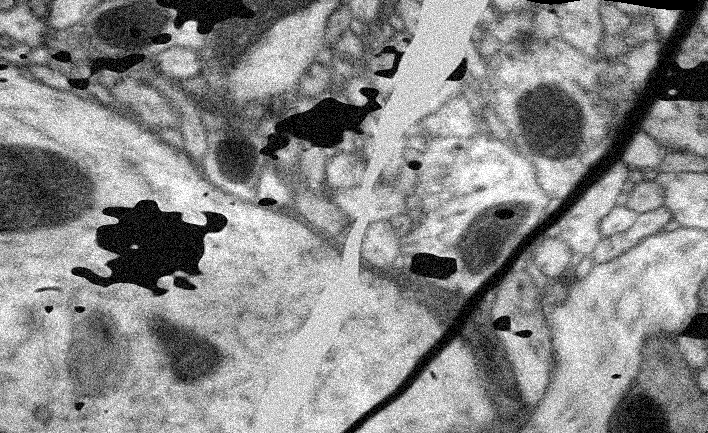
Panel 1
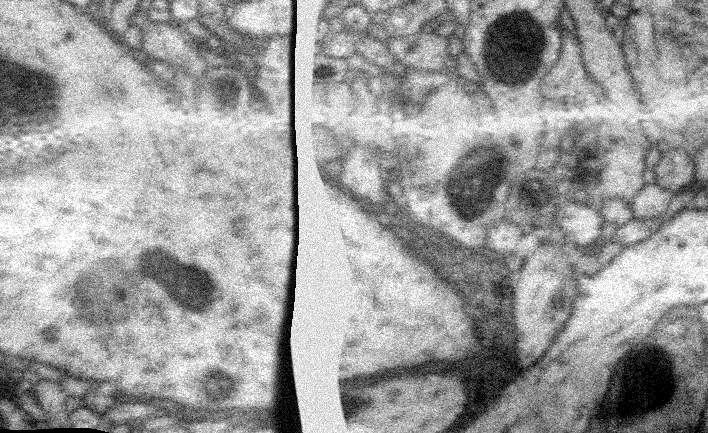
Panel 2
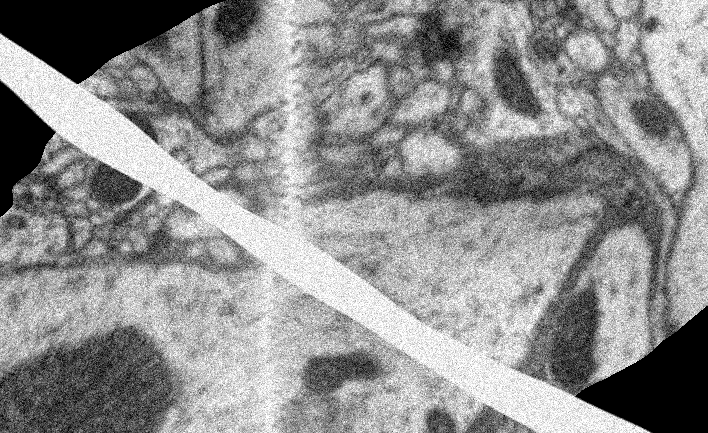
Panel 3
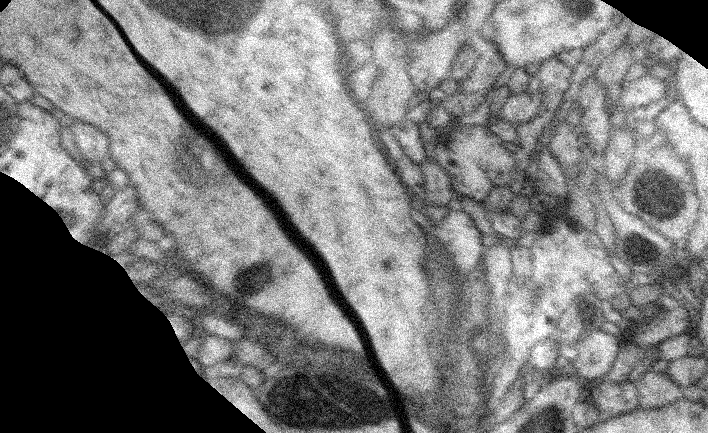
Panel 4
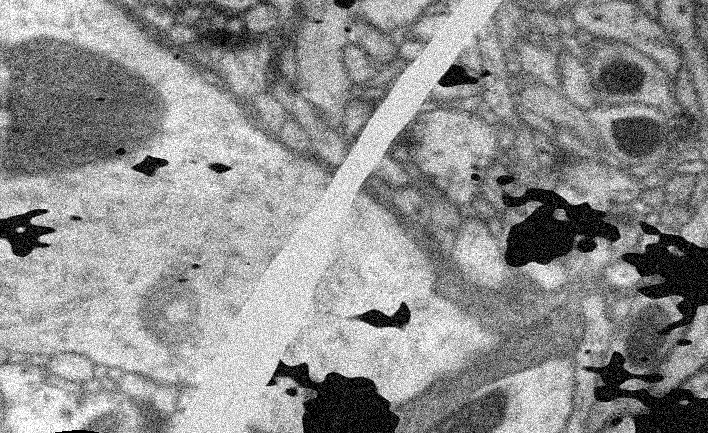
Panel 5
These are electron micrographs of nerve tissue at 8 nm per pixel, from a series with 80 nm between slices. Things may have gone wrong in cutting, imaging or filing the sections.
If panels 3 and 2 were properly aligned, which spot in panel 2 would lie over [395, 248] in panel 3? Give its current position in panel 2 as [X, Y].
[274, 227]

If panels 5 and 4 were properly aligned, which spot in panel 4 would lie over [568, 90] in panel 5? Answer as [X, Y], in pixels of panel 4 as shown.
[603, 177]

